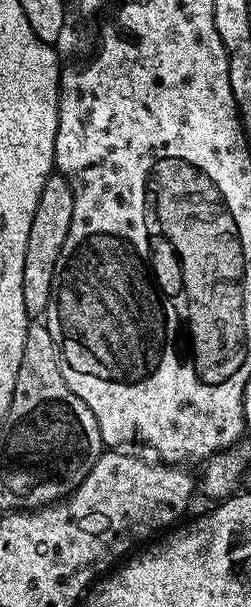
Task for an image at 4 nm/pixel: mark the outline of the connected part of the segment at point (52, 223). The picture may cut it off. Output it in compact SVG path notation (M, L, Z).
M58 171L52 172L45 187L41 187L41 199L37 199L37 211L33 211L33 223L29 223L29 243L25 243L25 271L21 275L21 299L25 303L28 318L42 318L51 302L57 259L61 259L61 247L65 243L65 235L69 235L69 223L73 223L74 198L74 191Z

